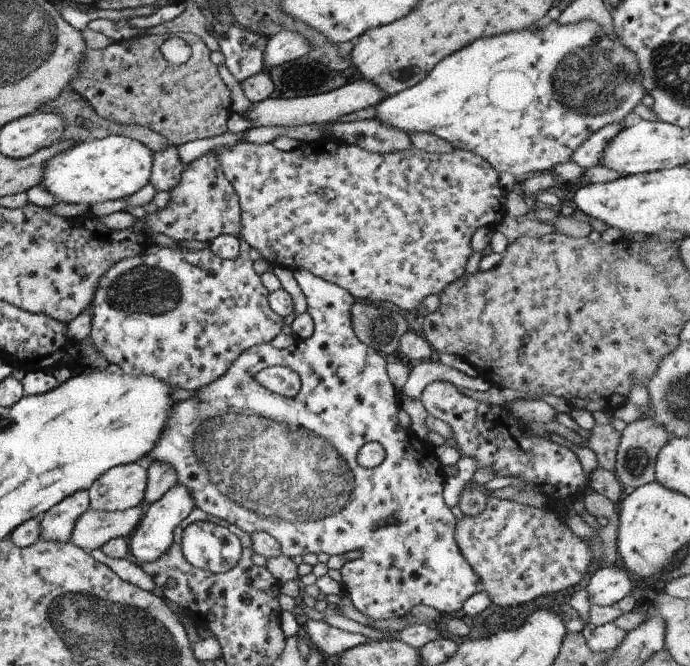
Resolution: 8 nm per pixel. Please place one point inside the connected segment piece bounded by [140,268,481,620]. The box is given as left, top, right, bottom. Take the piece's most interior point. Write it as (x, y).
(229, 446)

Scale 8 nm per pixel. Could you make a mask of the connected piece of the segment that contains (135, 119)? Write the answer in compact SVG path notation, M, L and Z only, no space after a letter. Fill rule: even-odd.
M150 31L149 33L115 41L103 49L88 49L84 54L84 60L78 66L78 80L70 82L70 88L83 96L96 111L98 116L116 122L116 124L137 124L154 132L160 132L168 138L168 142L177 147L190 140L198 138L213 138L228 132L228 119L232 113L232 94L230 89L218 74L218 66L210 59L210 49L196 34L177 32L178 38L182 38L192 49L190 58L174 66L161 54L161 41L166 36Z

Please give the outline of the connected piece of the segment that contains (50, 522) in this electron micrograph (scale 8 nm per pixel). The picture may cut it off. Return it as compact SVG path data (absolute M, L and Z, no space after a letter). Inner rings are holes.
M80 490L60 504L52 506L40 518L40 539L46 542L70 543L70 536L76 520L90 509L90 500L87 490Z

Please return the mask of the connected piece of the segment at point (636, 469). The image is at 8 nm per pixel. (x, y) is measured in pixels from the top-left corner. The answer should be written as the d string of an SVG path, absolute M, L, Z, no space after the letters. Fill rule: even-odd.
M650 413L627 424L621 432L620 446L618 447L618 454L616 454L616 470L614 470L614 473L617 479L622 480L622 484L630 486L630 488L638 488L654 481L658 453L662 450L662 446L672 438L672 434L668 434L662 426L654 424Z

